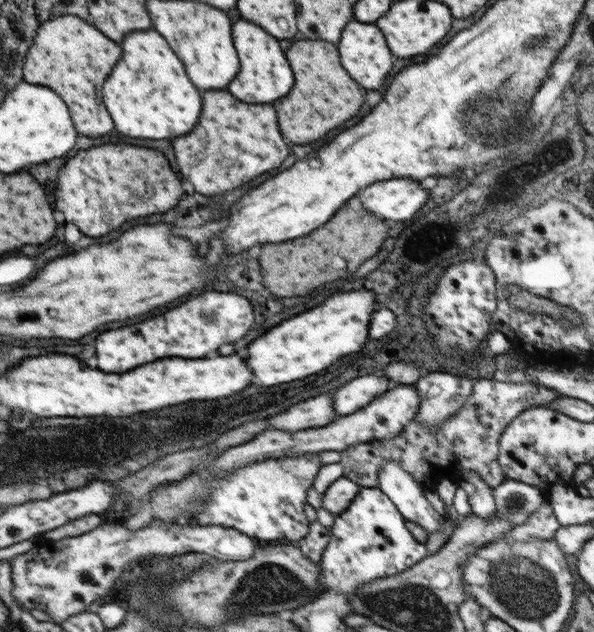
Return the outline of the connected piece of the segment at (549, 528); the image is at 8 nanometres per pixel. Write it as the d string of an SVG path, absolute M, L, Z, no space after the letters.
M545 500L541 508L534 512L523 522L523 524L515 525L509 532L504 535L504 540L516 540L516 542L528 542L532 538L537 540L553 539L556 531L561 527L559 521L553 514L550 503Z

